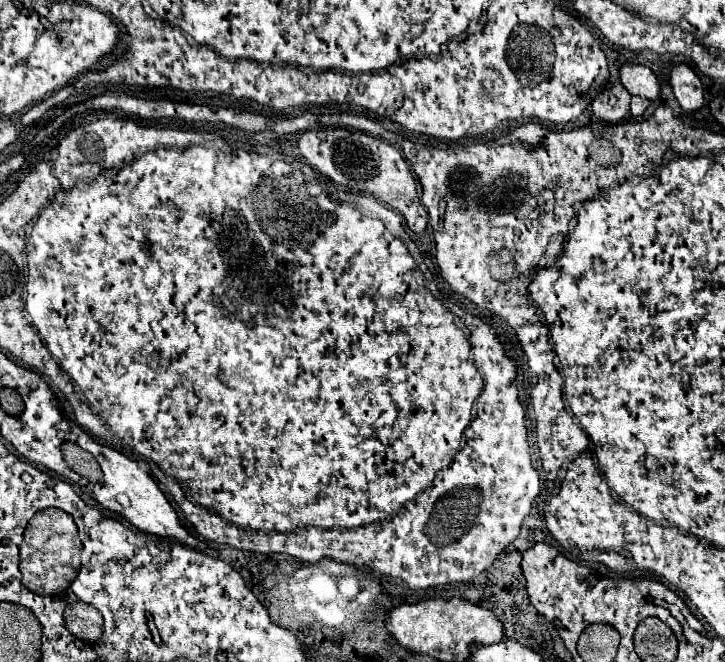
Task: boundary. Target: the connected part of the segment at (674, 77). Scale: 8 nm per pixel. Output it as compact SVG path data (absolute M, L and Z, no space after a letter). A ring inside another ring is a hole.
M676 66L670 74L670 84L684 112L696 112L704 106L704 88L700 76L690 66Z

